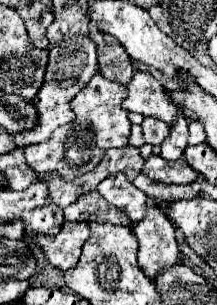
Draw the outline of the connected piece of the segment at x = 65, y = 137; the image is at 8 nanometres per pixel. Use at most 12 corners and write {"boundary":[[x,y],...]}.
{"boundary":[[103,74],[71,100],[75,120],[25,148],[65,180],[127,144],[127,88]]}

